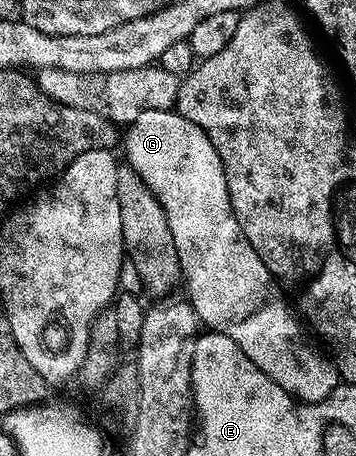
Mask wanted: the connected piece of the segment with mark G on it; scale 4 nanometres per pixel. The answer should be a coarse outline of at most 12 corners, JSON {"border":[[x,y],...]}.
{"border":[[148,109],[125,162],[168,217],[201,326],[295,399],[338,369],[230,204],[204,129]]}

